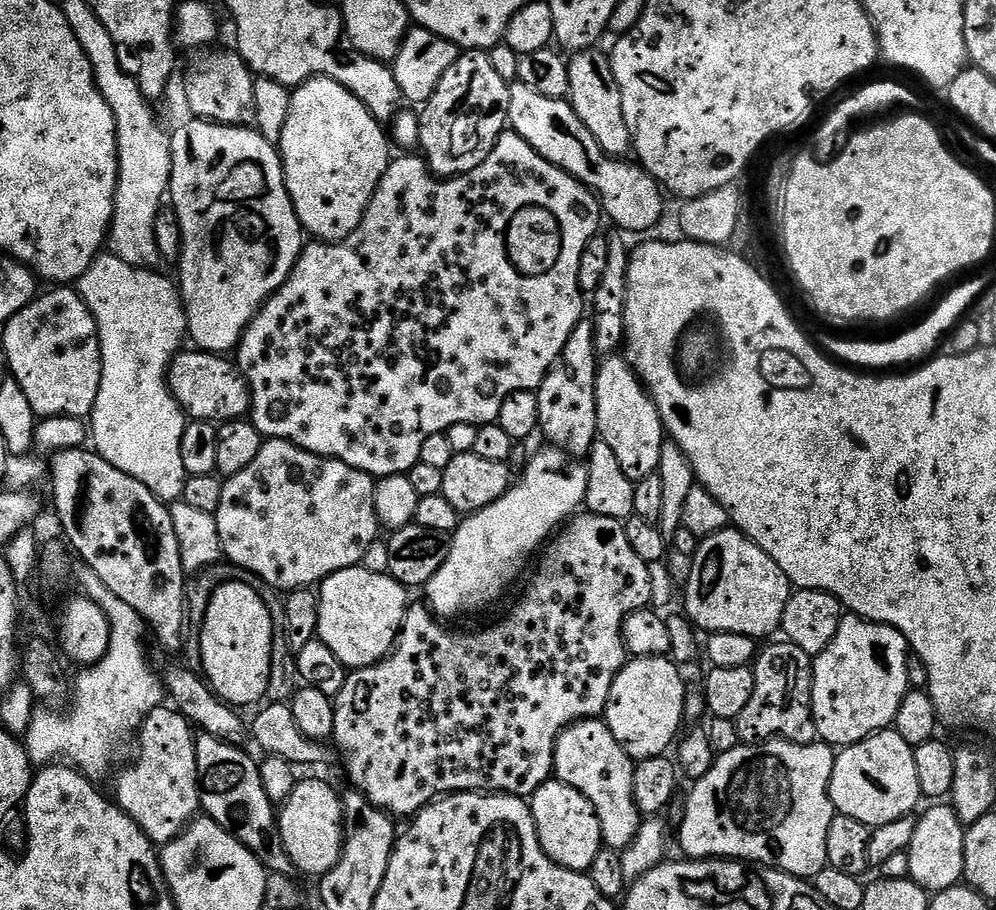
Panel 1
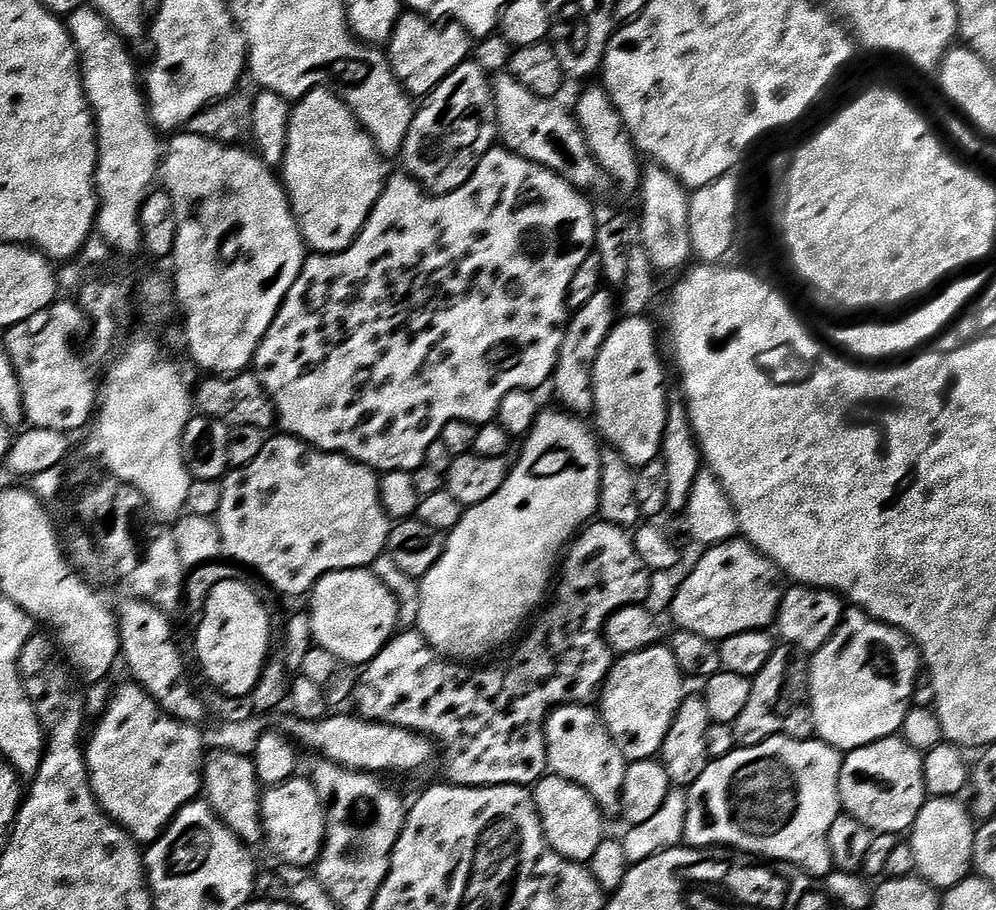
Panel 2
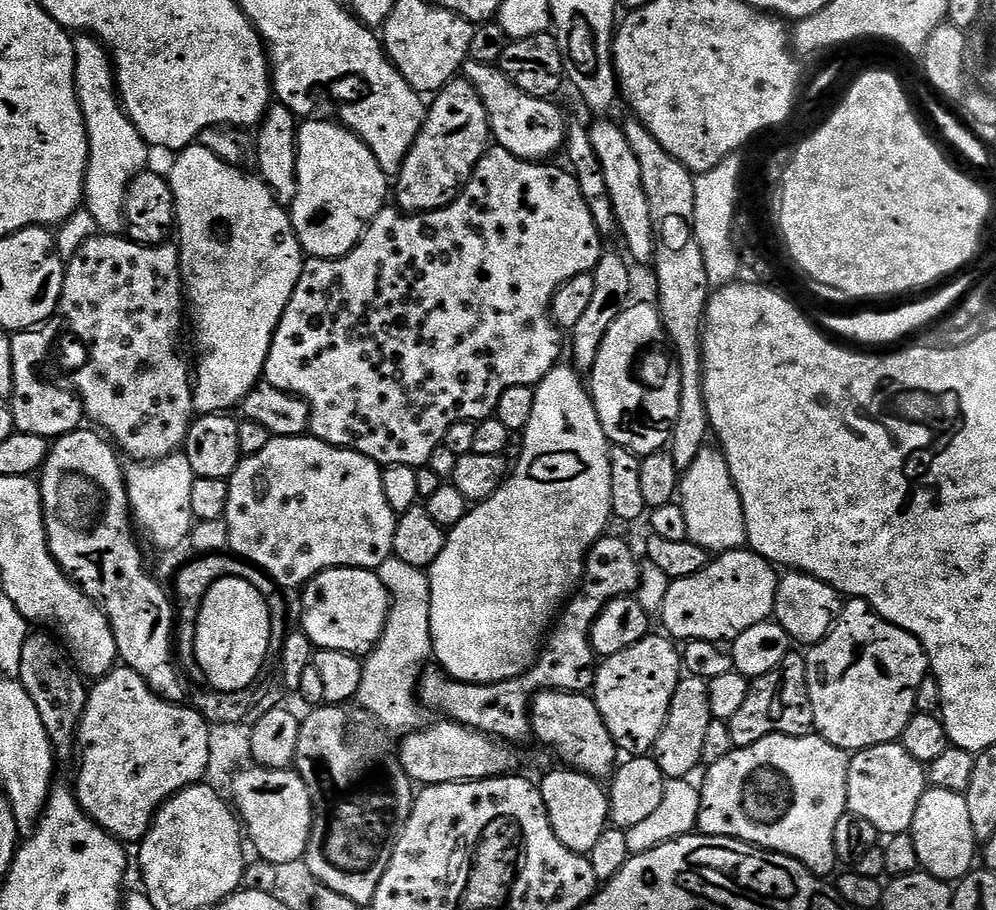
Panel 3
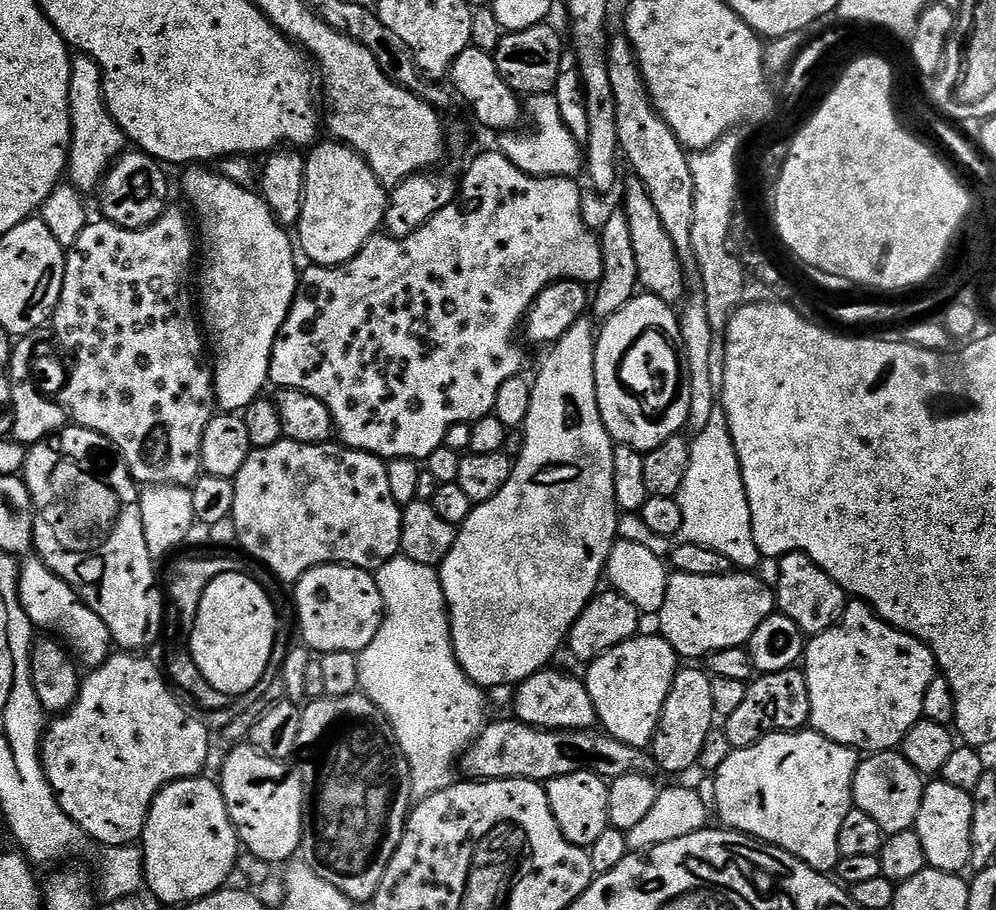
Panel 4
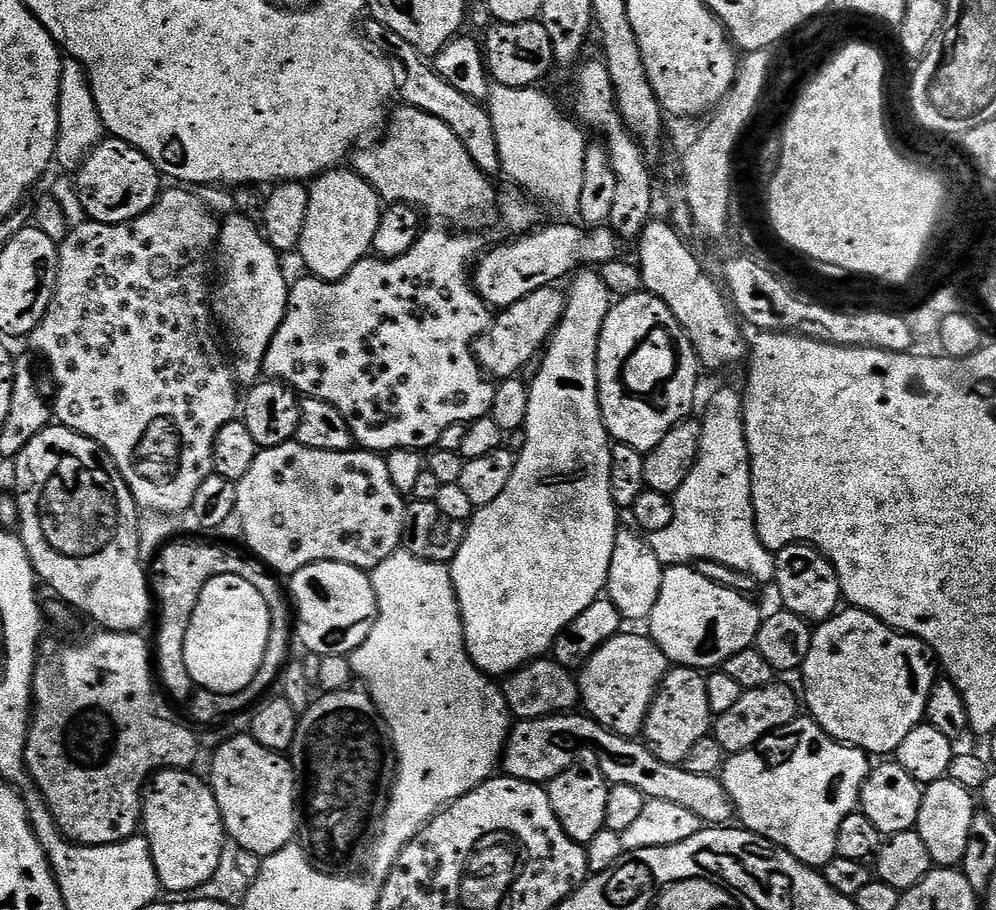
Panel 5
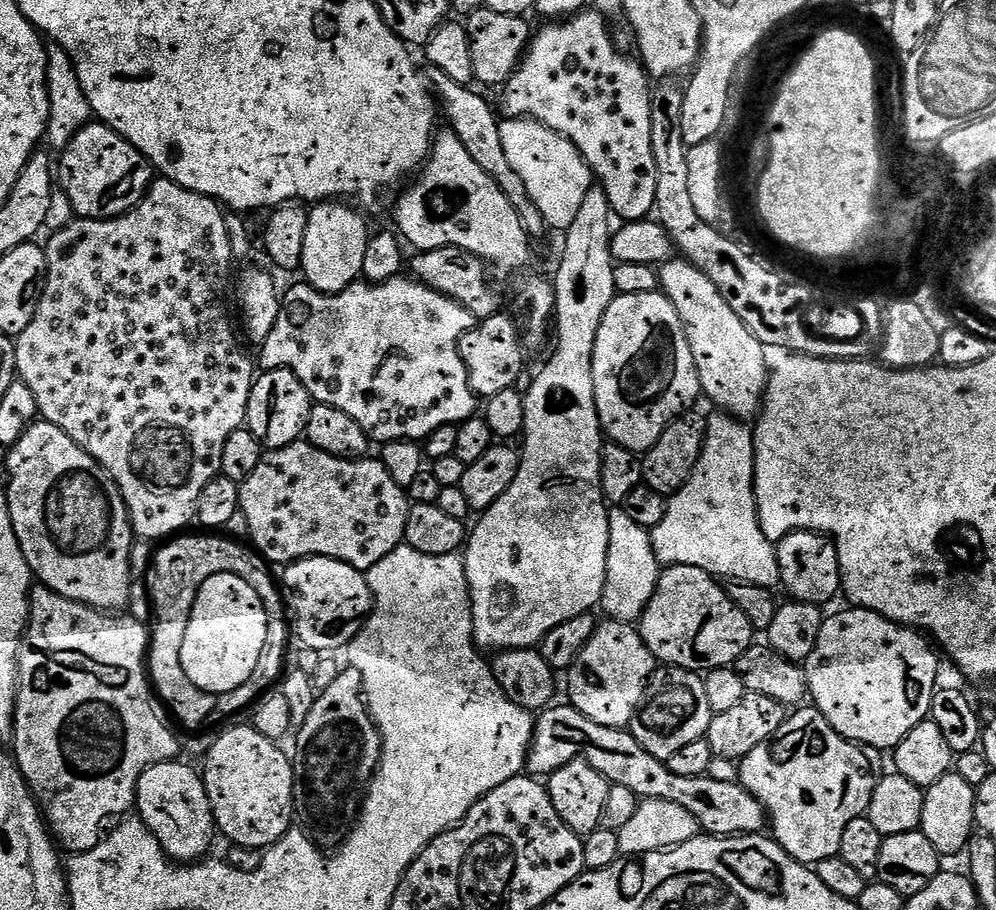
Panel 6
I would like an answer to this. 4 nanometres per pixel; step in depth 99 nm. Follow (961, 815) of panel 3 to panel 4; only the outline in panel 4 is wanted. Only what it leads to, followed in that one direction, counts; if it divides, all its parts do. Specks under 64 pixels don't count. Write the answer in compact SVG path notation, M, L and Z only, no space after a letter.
M942 778L933 779L924 785L922 806L914 831L922 838L922 850L926 850L927 867L943 872L963 873L970 862L970 822L974 819L972 793L950 786Z

